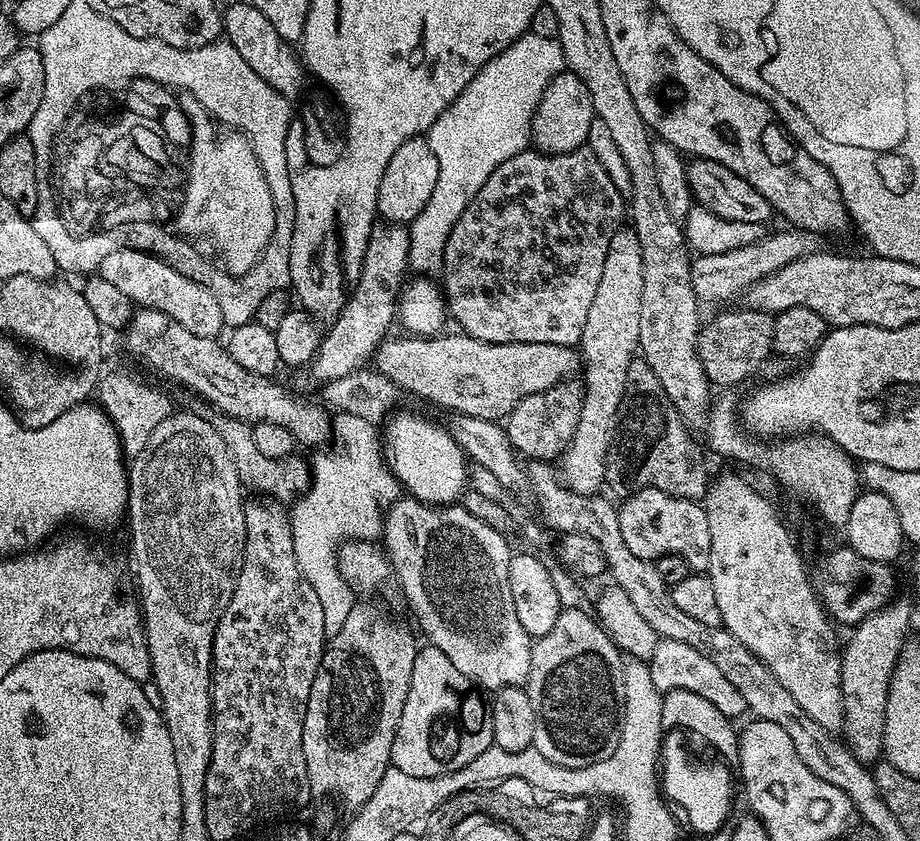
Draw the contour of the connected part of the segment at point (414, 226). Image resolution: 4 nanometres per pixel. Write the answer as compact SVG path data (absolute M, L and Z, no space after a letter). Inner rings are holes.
M531 30L516 39L470 78L466 90L430 126L426 139L434 158L438 158L438 183L430 202L422 206L422 214L407 225L410 238L408 266L416 274L444 271L444 247L450 230L458 222L462 210L482 190L486 178L494 174L502 162L514 158L529 147L532 119L542 94L566 65L560 41L541 38Z

